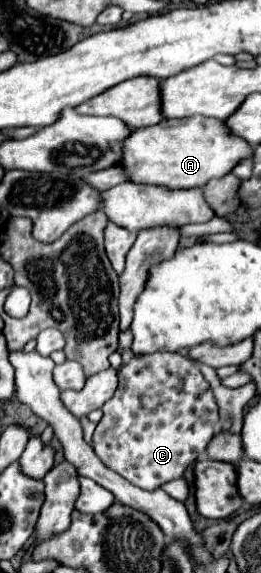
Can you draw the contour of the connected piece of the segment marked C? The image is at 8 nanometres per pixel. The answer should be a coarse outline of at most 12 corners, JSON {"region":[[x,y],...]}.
{"region":[[133,357],[101,409],[95,455],[149,491],[217,433],[193,361]]}

